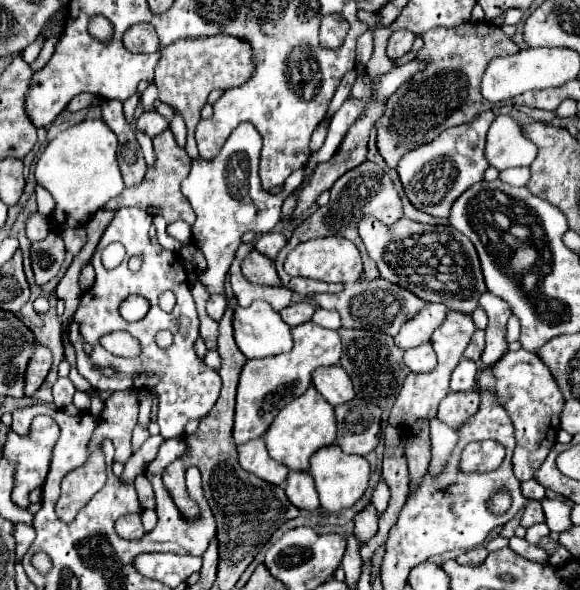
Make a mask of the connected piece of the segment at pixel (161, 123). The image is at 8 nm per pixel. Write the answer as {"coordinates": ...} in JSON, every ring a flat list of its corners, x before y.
{"coordinates":[[148,111,148,113,142,113,142,115,138,117,138,129,146,131,150,137,156,137,158,133,166,131,168,127,170,127,168,119,162,117,162,115,156,113,156,111]]}

